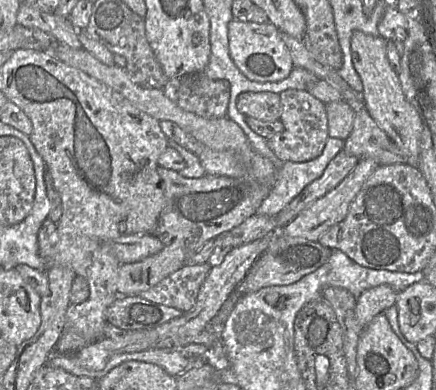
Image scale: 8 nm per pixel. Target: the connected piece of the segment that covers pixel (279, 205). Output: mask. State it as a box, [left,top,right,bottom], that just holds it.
[257,137,344,217]

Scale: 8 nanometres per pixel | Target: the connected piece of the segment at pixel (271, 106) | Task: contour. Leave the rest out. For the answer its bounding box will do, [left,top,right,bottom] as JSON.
[237,92,282,122]

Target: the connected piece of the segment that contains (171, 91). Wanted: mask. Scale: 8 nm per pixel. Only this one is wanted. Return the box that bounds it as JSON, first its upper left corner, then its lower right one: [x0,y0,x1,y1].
[164,72,230,116]

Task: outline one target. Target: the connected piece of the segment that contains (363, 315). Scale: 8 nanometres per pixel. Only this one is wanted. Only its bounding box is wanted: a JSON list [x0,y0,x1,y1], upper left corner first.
[355,284,399,329]

